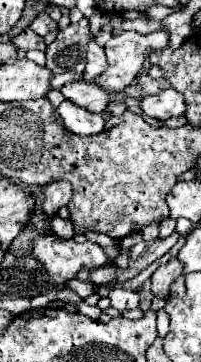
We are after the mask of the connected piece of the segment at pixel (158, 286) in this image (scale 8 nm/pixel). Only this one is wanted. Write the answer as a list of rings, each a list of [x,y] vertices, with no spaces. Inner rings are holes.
[[[172,258],[172,260],[166,262],[166,264],[162,264],[162,266],[152,274],[152,278],[150,278],[150,280],[152,280],[152,294],[154,294],[154,296],[160,296],[160,298],[168,296],[172,282],[174,282],[180,274],[182,274],[182,264],[180,264],[176,258]]]

